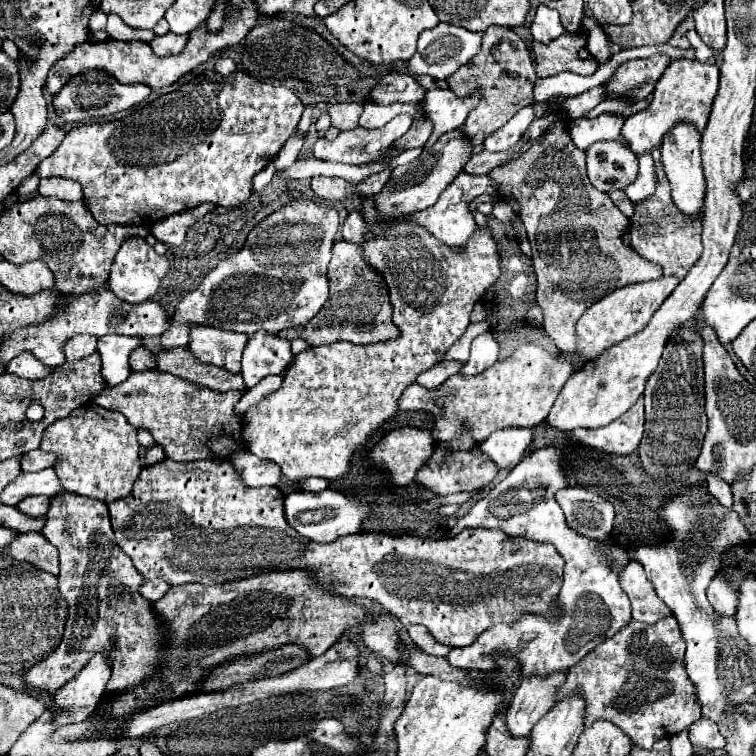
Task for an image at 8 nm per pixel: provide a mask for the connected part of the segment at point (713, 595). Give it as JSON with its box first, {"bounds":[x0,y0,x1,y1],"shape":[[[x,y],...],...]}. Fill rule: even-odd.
{"bounds":[708,574,738,614],"shape":[[[718,574],[708,586],[708,600],[720,614],[734,614],[738,604],[738,592],[726,574]]]}

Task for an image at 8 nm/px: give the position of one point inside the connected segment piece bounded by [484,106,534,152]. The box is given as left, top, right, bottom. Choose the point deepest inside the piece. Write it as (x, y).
(508, 135)

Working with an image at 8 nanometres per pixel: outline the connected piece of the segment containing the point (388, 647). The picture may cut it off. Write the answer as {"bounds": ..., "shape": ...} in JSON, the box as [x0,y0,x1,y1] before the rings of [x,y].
{"bounds":[360,614,402,664],"shape":[[[388,614],[380,616],[380,620],[364,624],[360,630],[360,636],[364,638],[364,642],[370,650],[374,650],[380,656],[390,658],[390,662],[394,662],[394,664],[398,662],[400,654],[396,648],[402,642],[402,638],[400,638],[398,626],[392,622],[392,618]]]}

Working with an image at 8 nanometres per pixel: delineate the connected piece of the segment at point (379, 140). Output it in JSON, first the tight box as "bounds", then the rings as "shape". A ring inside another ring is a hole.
{"bounds":[312,114,412,164],"shape":[[[400,114],[394,120],[390,120],[382,128],[366,130],[366,128],[354,128],[348,132],[340,132],[340,136],[334,142],[326,142],[324,138],[318,138],[314,144],[312,156],[322,160],[334,160],[344,164],[366,164],[378,160],[398,138],[402,138],[412,126],[412,118],[408,114]]]}

